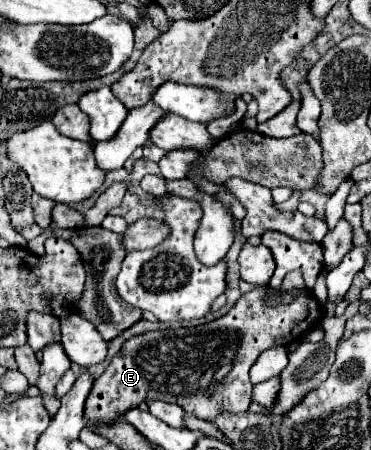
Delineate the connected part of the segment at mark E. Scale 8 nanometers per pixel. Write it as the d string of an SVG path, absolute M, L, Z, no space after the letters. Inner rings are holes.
M266 287L244 293L220 319L196 327L148 331L124 341L106 371L94 381L86 399L86 419L90 419L90 423L98 419L116 419L116 415L138 407L146 399L176 403L184 407L186 413L210 423L224 411L248 411L252 393L248 371L258 355L270 347L286 347L300 339L304 331L308 333L314 329L322 319L320 303L308 295L308 291L290 305L278 307L268 307L264 303L264 293Z

